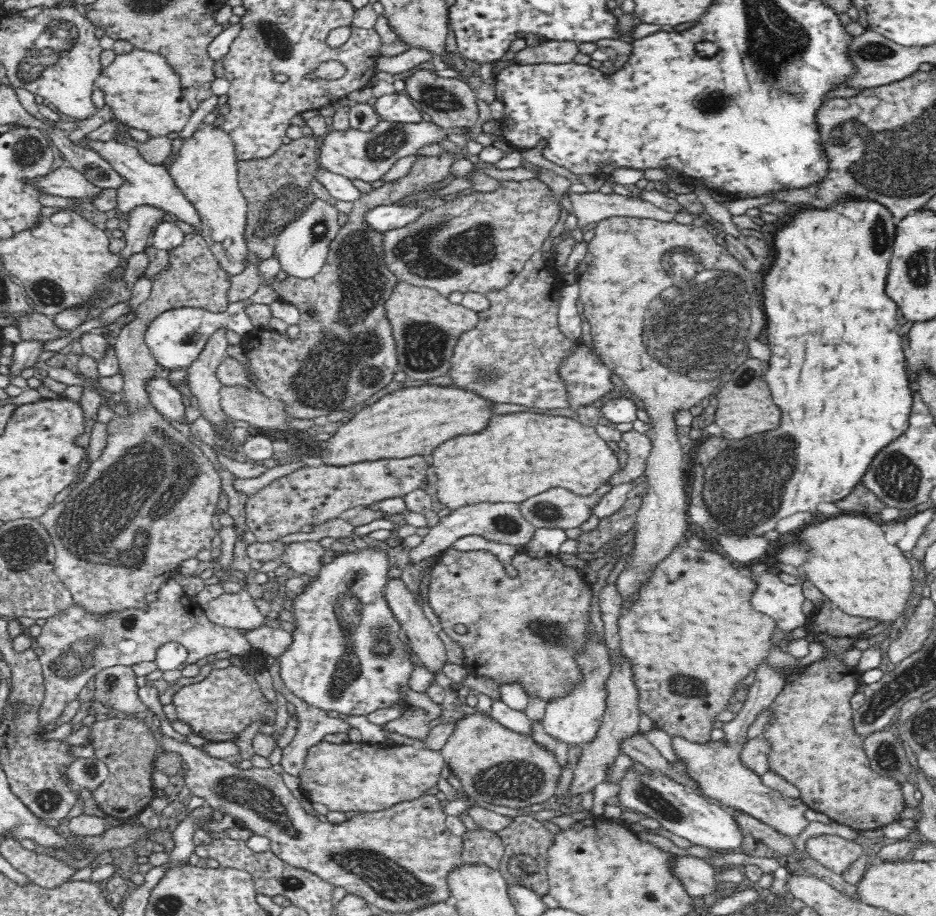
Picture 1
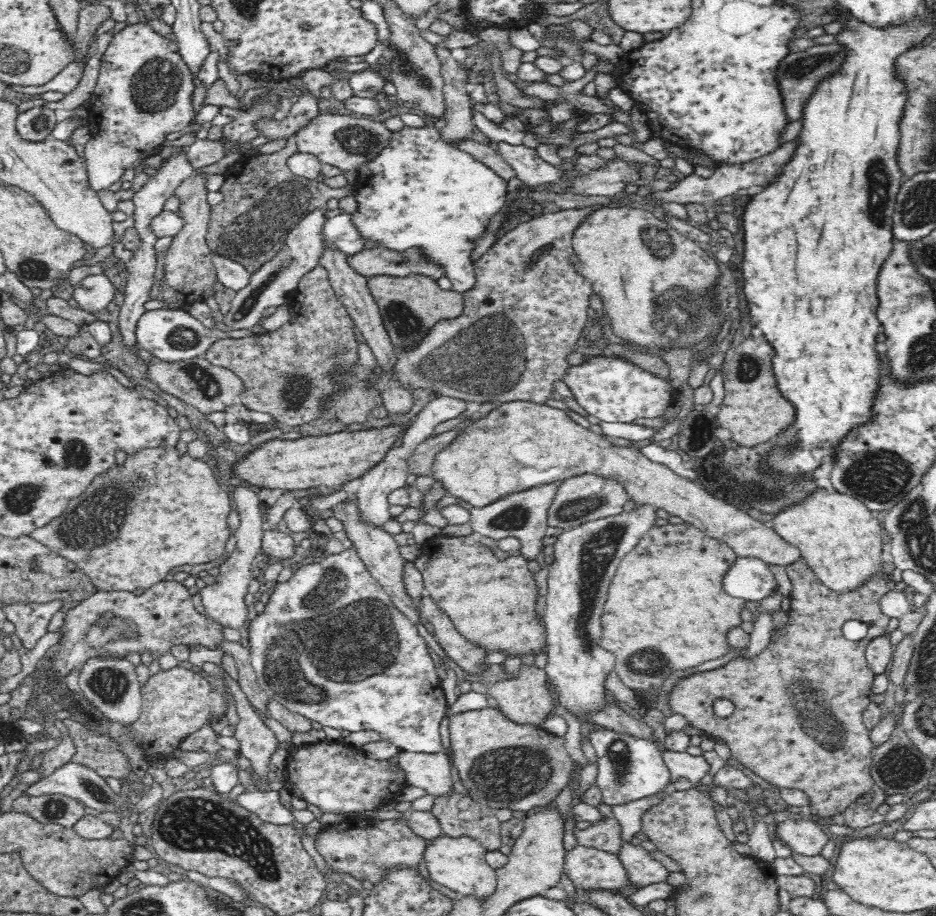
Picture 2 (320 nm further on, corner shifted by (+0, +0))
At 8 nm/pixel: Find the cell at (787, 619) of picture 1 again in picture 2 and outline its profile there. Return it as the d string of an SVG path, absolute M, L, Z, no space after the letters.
M737 557L722 578L722 587L730 596L754 602L766 598L776 586L768 564L754 557Z

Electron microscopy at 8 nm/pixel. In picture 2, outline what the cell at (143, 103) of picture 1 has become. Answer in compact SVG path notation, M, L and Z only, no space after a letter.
M143 19L114 32L101 57L95 90L88 104L90 138L84 145L90 186L104 190L118 182L127 169L142 167L148 176L159 171L144 160L159 153L166 135L183 132L194 118L194 74L184 62L175 40L156 32Z

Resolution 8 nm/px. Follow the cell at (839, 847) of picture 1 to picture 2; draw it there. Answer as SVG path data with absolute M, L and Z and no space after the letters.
M785 820L776 824L775 839L782 841L793 853L818 855L829 841L824 829L811 820Z

